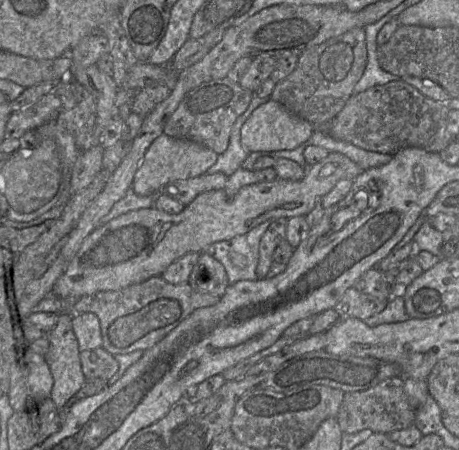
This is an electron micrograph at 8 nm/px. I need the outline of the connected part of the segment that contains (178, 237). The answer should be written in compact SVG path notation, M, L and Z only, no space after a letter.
M329 152L328 156L317 164L305 165L305 175L297 181L279 178L270 182L259 181L242 187L233 196L228 196L224 189L205 192L185 206L179 214L168 214L155 207L127 212L97 227L83 241L66 271L54 284L51 295L60 299L79 299L99 292L122 290L152 277L161 276L168 266L188 253L203 253L208 245L245 234L265 221L307 215L316 202L338 181L353 181L361 172L362 169L345 155Z

